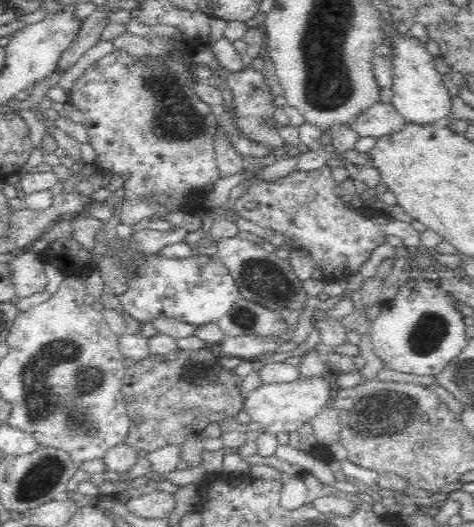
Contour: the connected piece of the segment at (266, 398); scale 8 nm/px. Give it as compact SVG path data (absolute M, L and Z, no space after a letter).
M322 376L299 377L298 380L289 382L262 384L254 390L248 391L248 394L244 396L241 411L250 416L250 421L258 423L262 431L268 431L274 435L280 431L291 433L298 431L304 423L310 423L322 408L329 406L334 387L332 380L326 381Z

